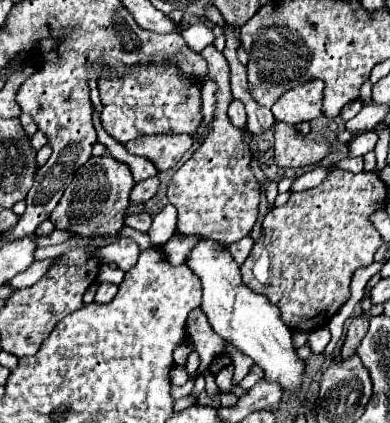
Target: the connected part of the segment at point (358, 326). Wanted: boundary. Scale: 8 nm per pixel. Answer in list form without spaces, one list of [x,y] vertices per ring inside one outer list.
[[[363,313],[359,317],[351,319],[351,325],[347,329],[347,337],[345,337],[345,343],[343,343],[343,349],[341,349],[341,357],[355,355],[355,349],[359,347],[363,335],[367,333],[367,325],[369,325],[369,317],[363,315]]]

